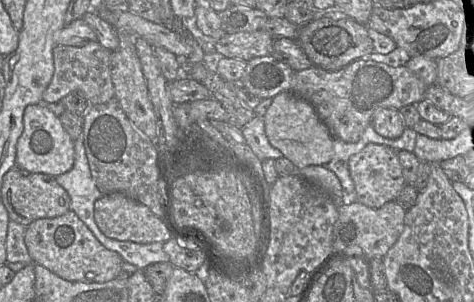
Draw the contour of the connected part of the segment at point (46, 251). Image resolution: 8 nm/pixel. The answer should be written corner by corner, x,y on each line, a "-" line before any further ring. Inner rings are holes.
72,210
58,217
41,218
33,221
26,229
25,244
33,264
46,267
66,281
105,283
117,278
123,270
124,261
121,256
117,252
105,248

